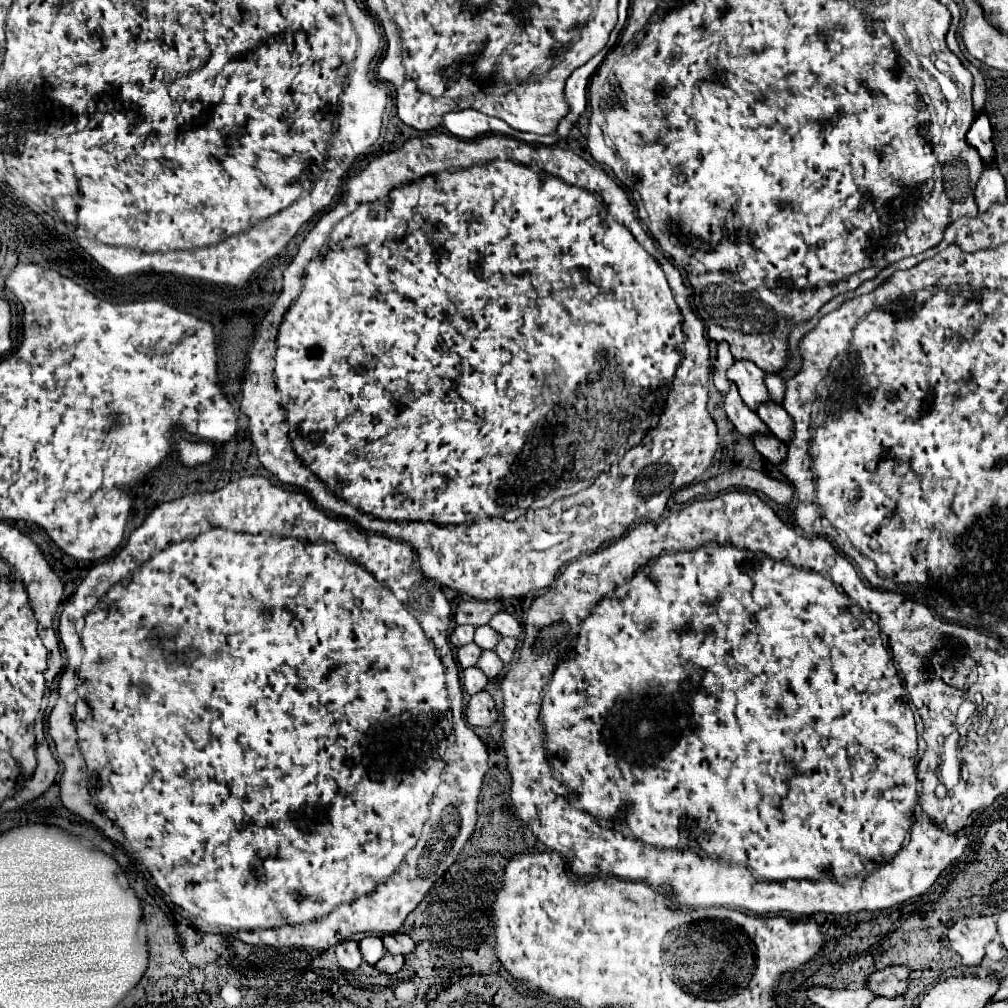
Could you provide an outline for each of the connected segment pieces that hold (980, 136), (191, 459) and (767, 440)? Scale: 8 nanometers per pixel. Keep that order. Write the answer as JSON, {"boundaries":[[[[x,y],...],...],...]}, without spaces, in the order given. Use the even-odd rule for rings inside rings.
{"boundaries":[[[[979,114],[973,122],[973,128],[967,134],[967,142],[979,152],[983,164],[989,164],[989,160],[995,160],[995,150],[993,150],[989,128],[991,128],[991,124],[989,124],[987,116]]],[[[179,440],[179,460],[185,466],[197,466],[209,462],[213,458],[213,444],[211,442],[187,442]]],[[[767,434],[767,436],[755,436],[753,438],[755,448],[775,466],[779,466],[785,460],[785,452],[787,452],[787,444],[779,442],[775,436]]]]}

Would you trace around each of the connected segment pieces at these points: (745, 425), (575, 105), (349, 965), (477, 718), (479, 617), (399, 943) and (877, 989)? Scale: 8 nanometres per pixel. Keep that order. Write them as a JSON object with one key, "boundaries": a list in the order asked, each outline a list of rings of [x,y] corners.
{"boundaries":[[[[731,384],[729,394],[723,396],[723,404],[725,404],[725,412],[729,420],[735,424],[737,432],[743,434],[745,438],[755,436],[757,432],[767,432],[767,426],[761,422],[761,418],[745,406],[735,384]]],[[[617,22],[615,30],[611,32],[611,38],[607,42],[607,46],[595,54],[585,66],[577,68],[571,78],[567,80],[567,86],[565,86],[565,96],[567,96],[567,102],[571,106],[571,112],[585,112],[585,100],[587,100],[587,84],[589,84],[589,78],[595,74],[595,70],[599,68],[599,64],[605,60],[605,56],[609,54],[609,50],[615,46],[615,42],[619,40],[619,34],[623,30],[625,22]]],[[[345,940],[341,944],[337,944],[337,962],[341,968],[345,970],[357,970],[363,962],[363,956],[361,956],[361,950],[359,950],[359,944],[353,942],[353,940]]],[[[477,692],[471,696],[469,706],[467,706],[467,722],[471,726],[479,726],[479,728],[489,728],[491,724],[497,722],[497,710],[495,710],[495,702],[489,696],[489,692]]],[[[469,600],[461,602],[455,612],[455,622],[461,624],[471,624],[471,626],[483,626],[489,624],[491,616],[497,614],[501,606],[497,602],[481,602],[481,600]]],[[[385,934],[383,936],[383,944],[385,944],[385,950],[389,954],[401,954],[401,956],[407,956],[415,950],[415,942],[407,936],[407,934]]],[[[889,966],[883,968],[869,978],[869,988],[877,996],[901,996],[907,992],[907,980],[909,980],[909,968],[905,966]]]]}

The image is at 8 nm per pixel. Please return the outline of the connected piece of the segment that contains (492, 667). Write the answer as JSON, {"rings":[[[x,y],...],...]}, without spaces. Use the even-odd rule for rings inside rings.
{"rings":[[[489,650],[481,654],[477,666],[485,672],[485,676],[487,676],[489,680],[495,680],[495,678],[501,674],[501,670],[503,670],[503,662],[499,660],[499,656],[497,656],[495,652],[489,652]]]}

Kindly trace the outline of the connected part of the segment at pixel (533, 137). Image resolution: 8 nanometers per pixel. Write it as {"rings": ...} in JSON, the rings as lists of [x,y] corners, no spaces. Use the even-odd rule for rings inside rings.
{"rings":[[[459,110],[459,112],[449,112],[443,118],[443,126],[457,138],[463,140],[473,140],[483,134],[505,134],[513,136],[517,140],[523,140],[527,144],[555,144],[555,134],[549,136],[539,136],[539,134],[523,134],[519,130],[513,130],[509,124],[505,124],[499,118],[485,116],[477,110]]]}

